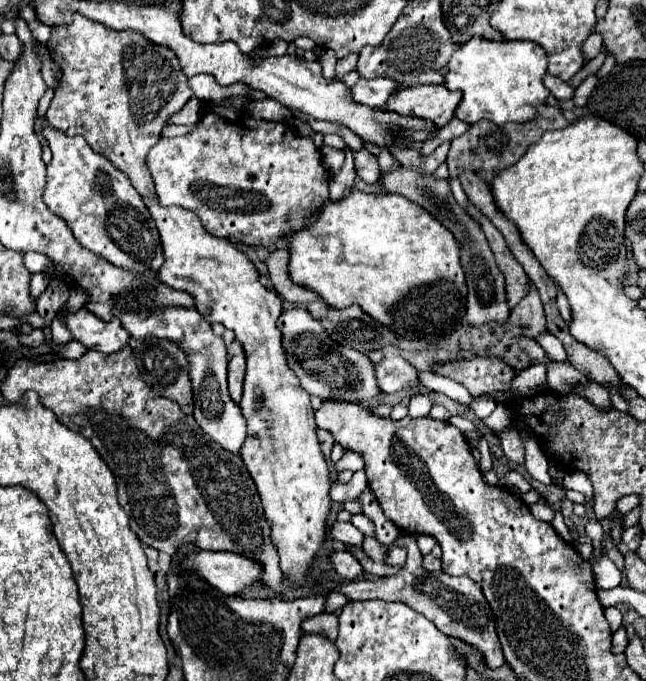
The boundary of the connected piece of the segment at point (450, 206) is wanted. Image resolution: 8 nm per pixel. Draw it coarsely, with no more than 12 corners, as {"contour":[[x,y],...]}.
{"contour":[[382,172],[386,192],[428,210],[460,244],[470,326],[508,318],[506,282],[448,180]]}

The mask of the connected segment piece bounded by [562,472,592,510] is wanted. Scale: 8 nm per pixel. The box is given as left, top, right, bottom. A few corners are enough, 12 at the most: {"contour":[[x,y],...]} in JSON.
{"contour":[[566,472],[562,486],[586,496],[584,506],[590,510],[592,482],[582,472]]}

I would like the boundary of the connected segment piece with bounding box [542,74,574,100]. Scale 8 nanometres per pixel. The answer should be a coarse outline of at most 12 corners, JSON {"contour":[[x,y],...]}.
{"contour":[[544,74],[542,82],[558,100],[574,94],[566,82]]}

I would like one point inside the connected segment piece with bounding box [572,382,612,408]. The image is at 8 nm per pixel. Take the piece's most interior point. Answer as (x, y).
(597, 395)

